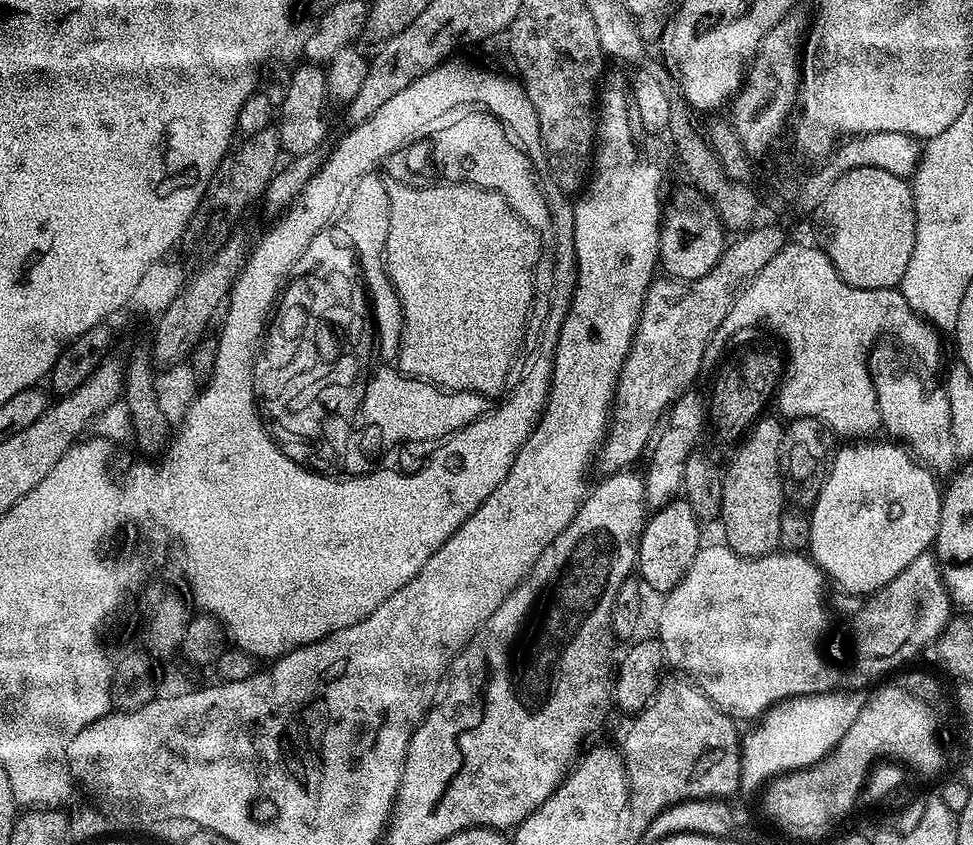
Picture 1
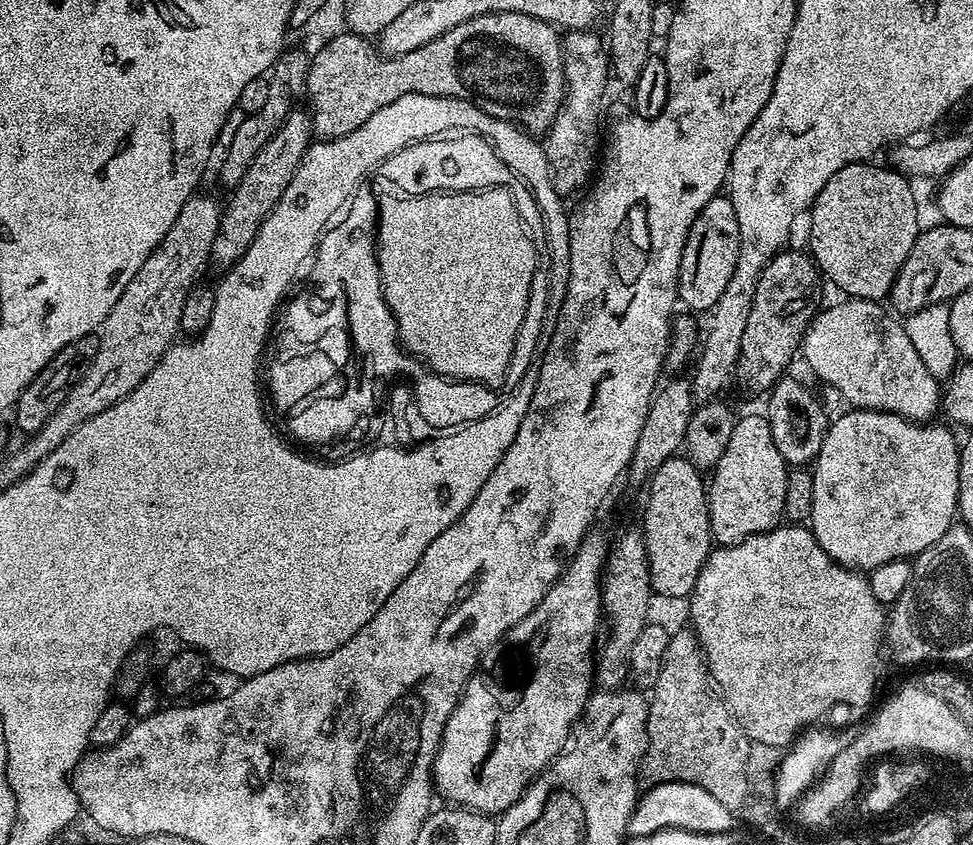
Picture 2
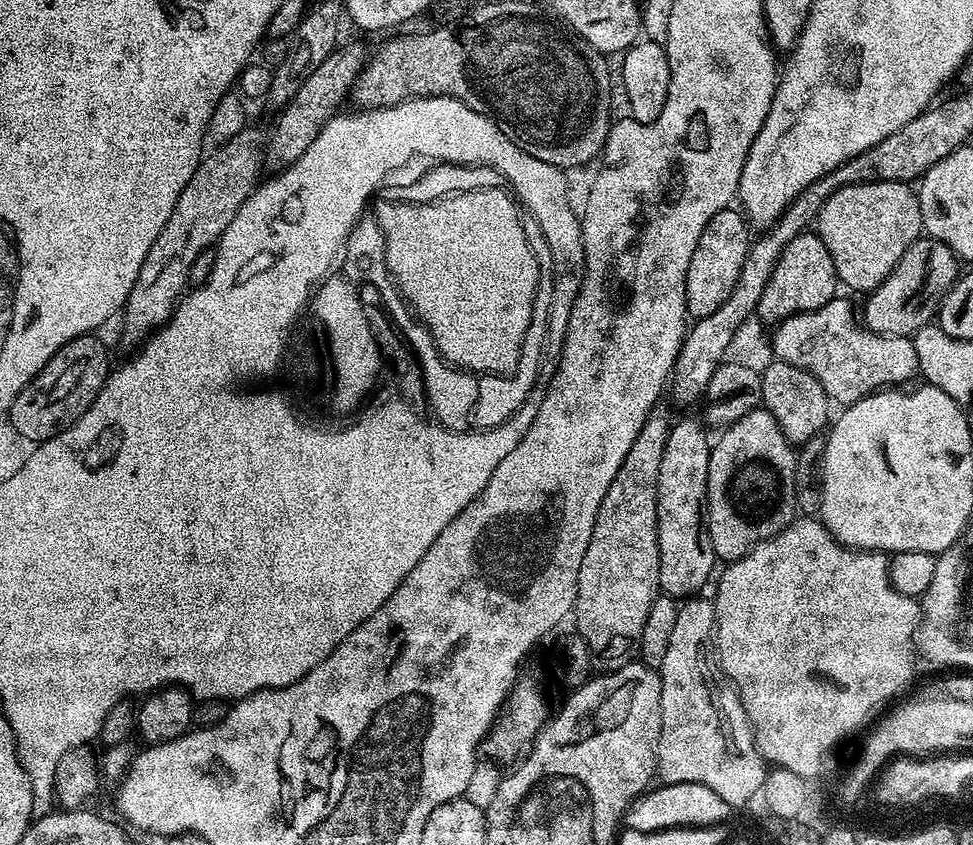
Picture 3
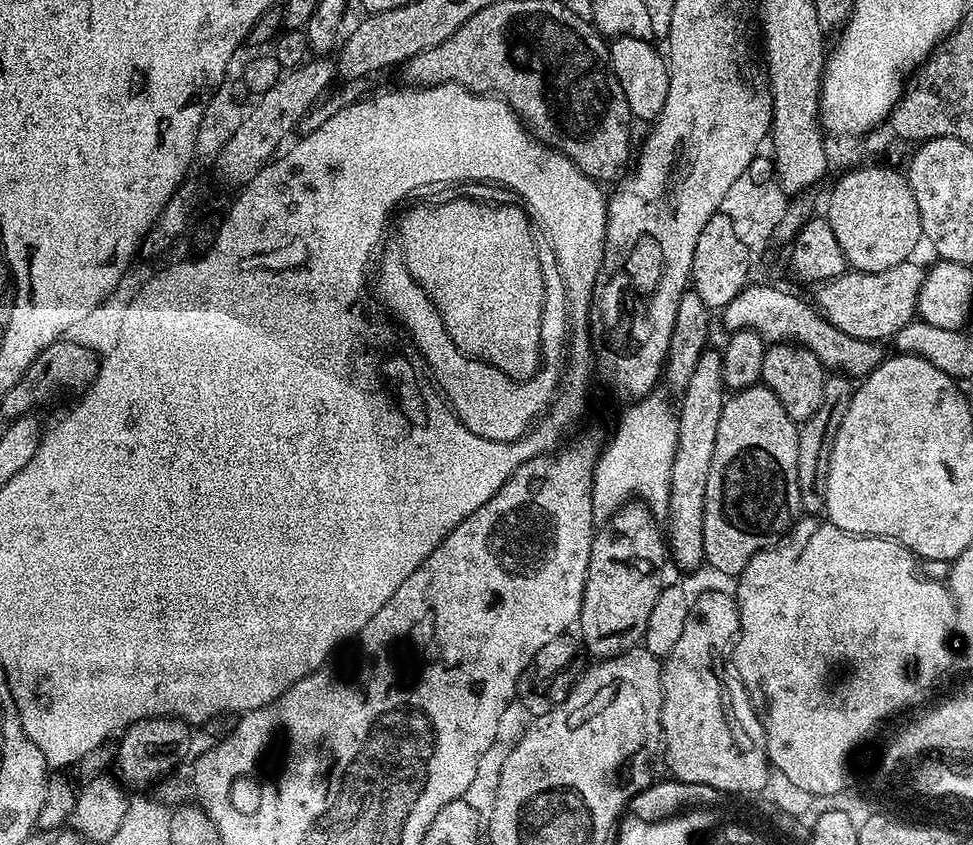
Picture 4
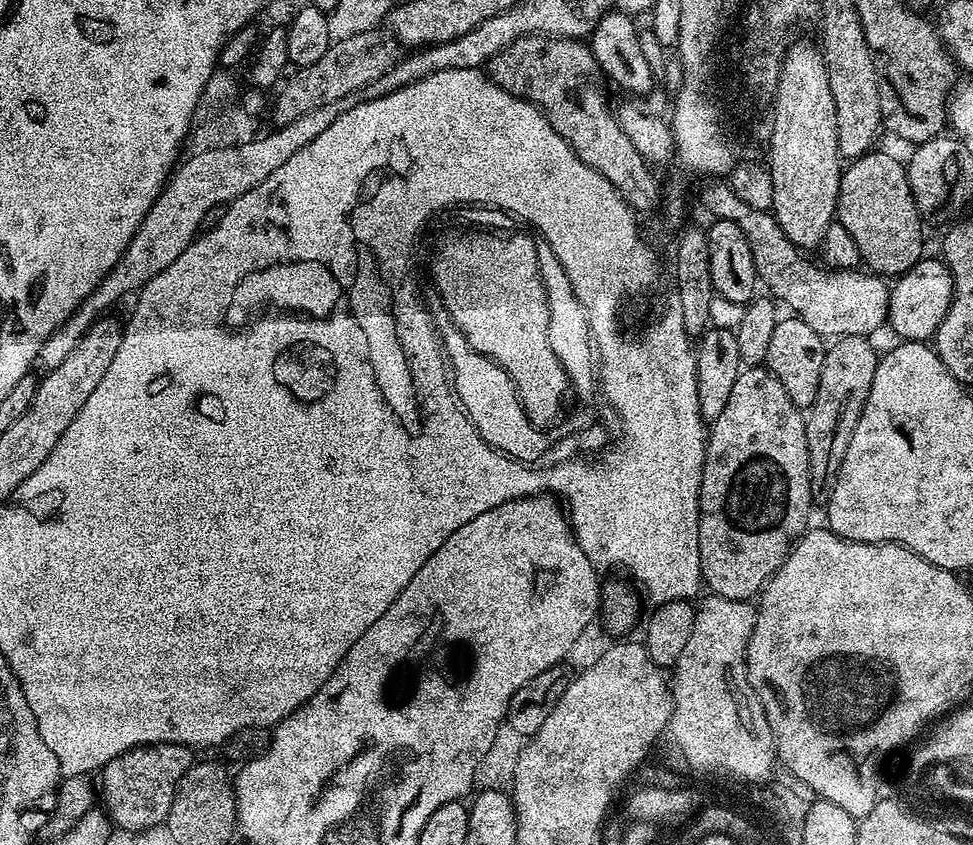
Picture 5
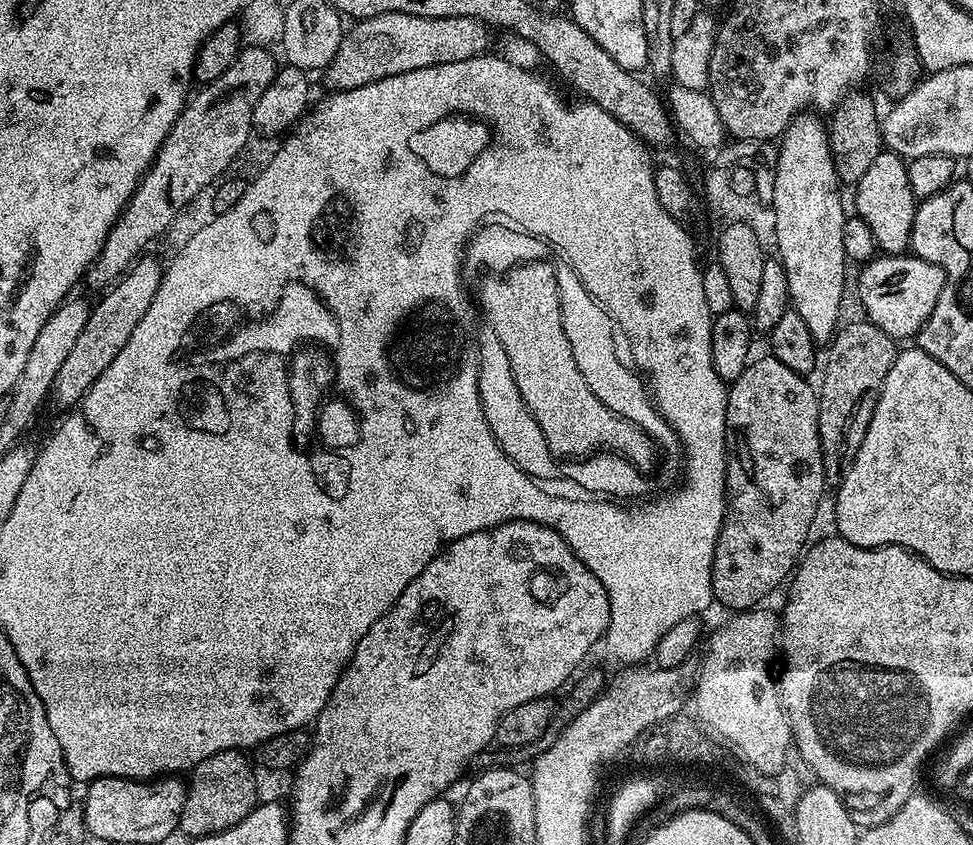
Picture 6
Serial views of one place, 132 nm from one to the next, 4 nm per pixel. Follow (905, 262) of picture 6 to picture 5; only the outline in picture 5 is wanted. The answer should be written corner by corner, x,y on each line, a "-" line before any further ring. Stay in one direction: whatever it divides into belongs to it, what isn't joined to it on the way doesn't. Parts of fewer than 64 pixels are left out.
921,258
912,269
905,272
891,285
888,293
888,319
901,341
918,340
928,342
933,339
938,326
952,305
952,271
943,259

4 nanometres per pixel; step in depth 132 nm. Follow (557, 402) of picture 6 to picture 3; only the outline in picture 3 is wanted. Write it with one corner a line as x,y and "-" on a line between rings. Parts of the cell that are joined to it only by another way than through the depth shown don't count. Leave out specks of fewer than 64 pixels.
503,187
479,188
476,192
457,192
456,195
446,196
444,199
432,200
428,203
399,204
396,200
380,200
374,209
376,225
380,227
384,235
388,273
391,274
395,287
397,289
400,287
401,294
412,303
411,311
416,319
421,320
430,330
435,351
454,368
463,368
465,372
489,376
511,376
521,367
526,330
532,321
536,287
542,279
538,262
528,245
528,231
524,229
522,215
520,216
515,202
504,191

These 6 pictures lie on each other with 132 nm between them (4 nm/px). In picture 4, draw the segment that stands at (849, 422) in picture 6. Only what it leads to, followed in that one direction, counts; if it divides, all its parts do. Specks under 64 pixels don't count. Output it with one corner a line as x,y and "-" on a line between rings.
832,374
824,381
824,397
822,406
814,410
809,420
799,425
798,431
798,494
800,507
809,517
816,518
824,512
826,502
826,482
830,474
830,454
834,450
834,438
838,434
838,426
842,426
842,418
846,418
846,410
850,410
854,384
843,374

